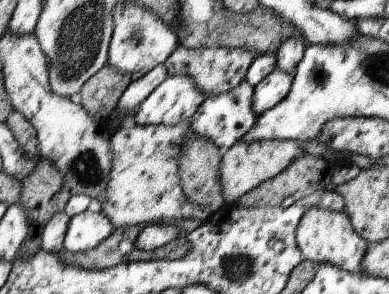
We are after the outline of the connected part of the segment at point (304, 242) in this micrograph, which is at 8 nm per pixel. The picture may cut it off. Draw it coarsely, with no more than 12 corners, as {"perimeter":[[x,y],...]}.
{"perimeter":[[312,206],[298,223],[303,258],[364,274],[368,242],[345,212]]}

